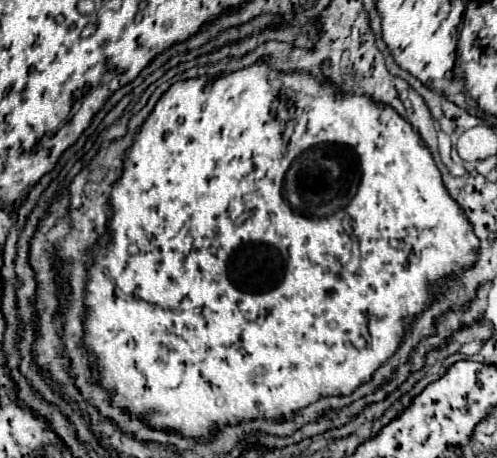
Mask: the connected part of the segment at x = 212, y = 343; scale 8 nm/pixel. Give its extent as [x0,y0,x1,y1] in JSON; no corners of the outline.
[84,63,478,441]

